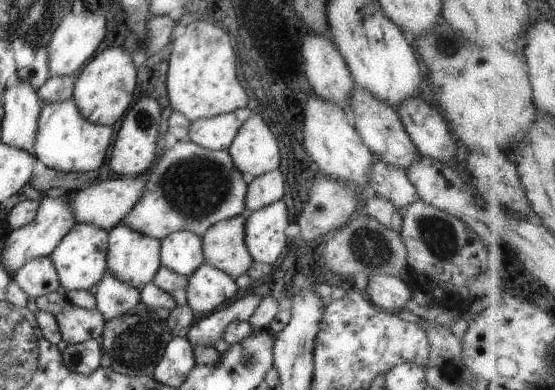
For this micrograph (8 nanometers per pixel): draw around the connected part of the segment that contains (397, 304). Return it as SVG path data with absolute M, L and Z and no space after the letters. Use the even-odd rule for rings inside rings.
M370 275L364 294L374 306L388 312L404 310L411 295L401 279L388 275Z

